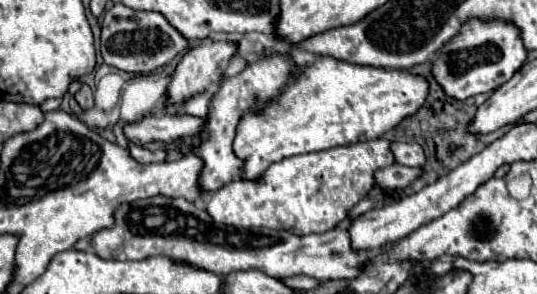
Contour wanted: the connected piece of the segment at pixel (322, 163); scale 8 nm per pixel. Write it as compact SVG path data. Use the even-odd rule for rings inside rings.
M367 140L349 146L335 146L323 152L301 154L271 164L259 178L237 178L217 190L207 212L215 222L237 228L273 228L301 234L321 234L347 218L347 212L363 200L375 184L373 172L393 164L389 140Z

